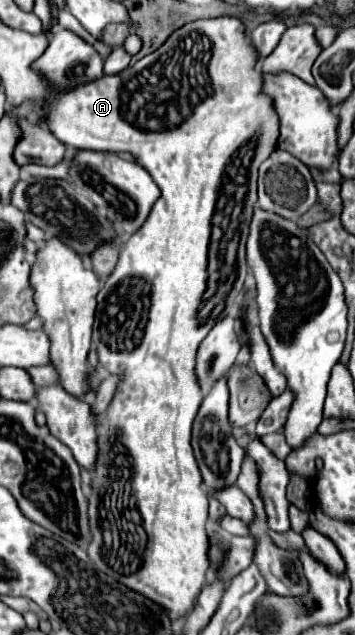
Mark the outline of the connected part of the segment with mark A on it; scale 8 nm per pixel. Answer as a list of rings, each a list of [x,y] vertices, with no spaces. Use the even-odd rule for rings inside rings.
[[[218,17],[218,19],[202,19],[194,23],[186,23],[184,27],[176,29],[170,39],[156,51],[140,59],[138,63],[130,65],[126,71],[118,75],[104,75],[98,81],[92,81],[88,85],[82,85],[78,89],[72,89],[70,93],[52,93],[52,99],[48,101],[48,117],[46,125],[48,129],[64,143],[72,147],[86,147],[86,149],[96,149],[96,151],[110,151],[110,153],[124,153],[130,151],[136,157],[136,163],[148,169],[152,175],[154,183],[160,187],[160,199],[154,203],[148,219],[144,221],[142,229],[138,233],[130,235],[126,245],[120,251],[118,265],[114,267],[114,273],[110,273],[106,285],[98,293],[98,307],[96,307],[96,321],[94,321],[94,333],[92,333],[92,343],[98,349],[98,361],[110,371],[110,373],[120,373],[124,375],[124,383],[120,385],[120,391],[114,395],[114,401],[106,413],[106,417],[98,423],[98,463],[96,463],[96,473],[92,475],[92,493],[88,497],[90,501],[90,531],[92,531],[92,543],[88,547],[90,559],[96,563],[96,567],[114,577],[116,581],[124,583],[126,587],[146,595],[148,599],[160,603],[166,611],[170,611],[172,619],[180,619],[186,615],[194,599],[206,581],[208,575],[208,535],[206,535],[206,521],[208,521],[208,495],[202,491],[202,475],[198,469],[198,463],[194,461],[192,445],[190,445],[190,433],[192,433],[192,423],[198,413],[198,405],[202,405],[202,391],[196,383],[194,377],[194,357],[200,341],[208,335],[208,331],[228,315],[236,315],[238,311],[238,297],[244,291],[244,279],[246,279],[246,237],[248,237],[248,225],[250,217],[256,205],[256,177],[258,177],[258,167],[260,163],[270,157],[270,153],[276,149],[278,141],[278,115],[272,109],[272,103],[268,97],[262,95],[262,77],[256,71],[258,55],[248,43],[244,35],[244,25],[234,19],[234,17]],[[216,213],[216,223],[218,223],[218,235],[232,233],[230,241],[226,241],[226,249],[230,249],[230,257],[226,251],[226,265],[228,273],[222,277],[222,287],[212,287],[210,289],[210,237],[212,237],[212,221]]]

